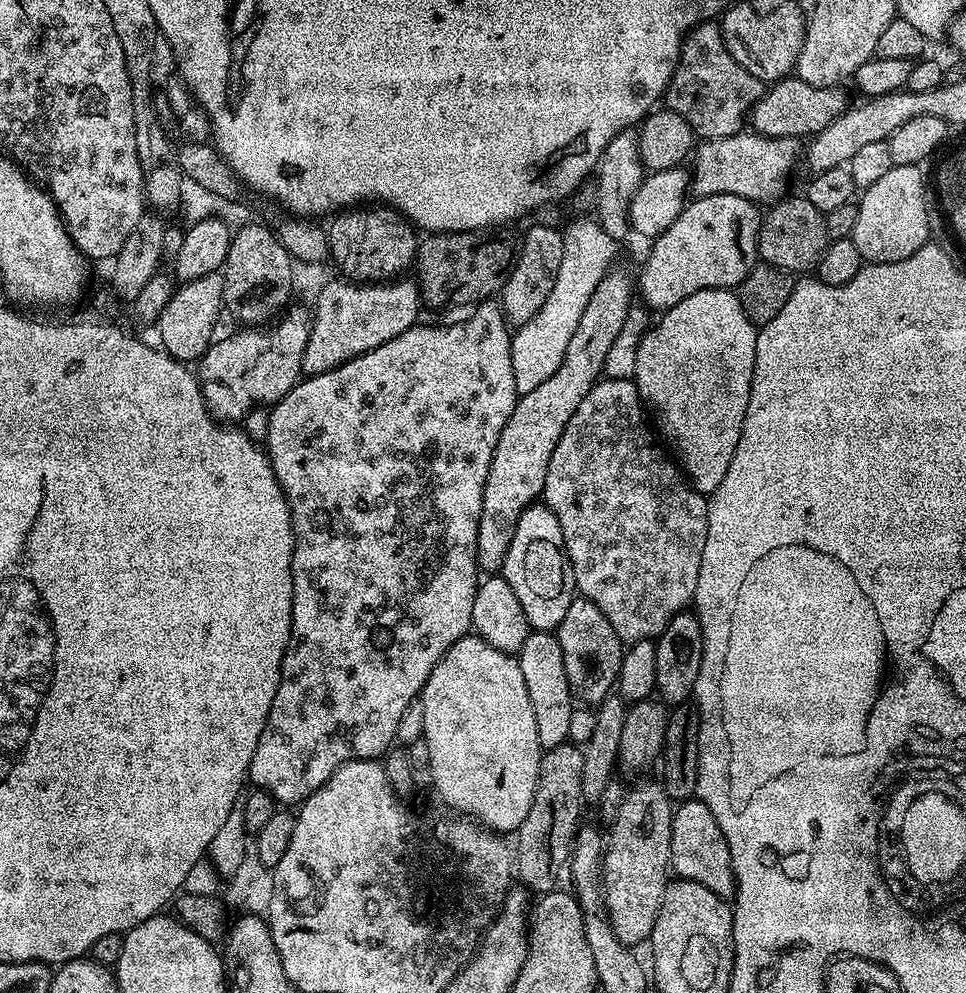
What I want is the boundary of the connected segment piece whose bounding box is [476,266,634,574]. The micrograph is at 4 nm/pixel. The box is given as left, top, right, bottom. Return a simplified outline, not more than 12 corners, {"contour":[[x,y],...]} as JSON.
{"contour":[[609,267],[560,364],[498,434],[476,566],[496,574],[550,454],[628,324],[634,272]]}

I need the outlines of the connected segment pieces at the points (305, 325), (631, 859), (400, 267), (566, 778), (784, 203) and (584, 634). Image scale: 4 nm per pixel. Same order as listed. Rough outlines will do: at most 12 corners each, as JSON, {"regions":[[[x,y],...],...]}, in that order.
{"regions":[[[309,309],[221,335],[204,392],[231,422],[302,379]],[[636,784],[610,821],[604,909],[651,937],[670,883],[673,801]],[[387,206],[327,225],[330,260],[353,282],[413,267],[418,232]],[[583,749],[541,755],[516,831],[517,879],[553,891],[584,800]],[[803,195],[763,213],[758,256],[793,274],[830,243],[825,213]],[[576,598],[555,634],[579,703],[617,687],[625,649],[610,618]]]}

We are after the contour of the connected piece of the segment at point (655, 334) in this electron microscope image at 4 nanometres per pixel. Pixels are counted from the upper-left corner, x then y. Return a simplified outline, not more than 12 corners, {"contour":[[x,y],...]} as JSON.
{"contour":[[698,290],[636,348],[634,383],[697,492],[722,486],[757,325]]}

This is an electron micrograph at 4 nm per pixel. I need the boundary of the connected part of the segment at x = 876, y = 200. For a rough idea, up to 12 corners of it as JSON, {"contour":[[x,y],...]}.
{"contour":[[893,164],[856,204],[861,261],[929,243],[924,170]]}

